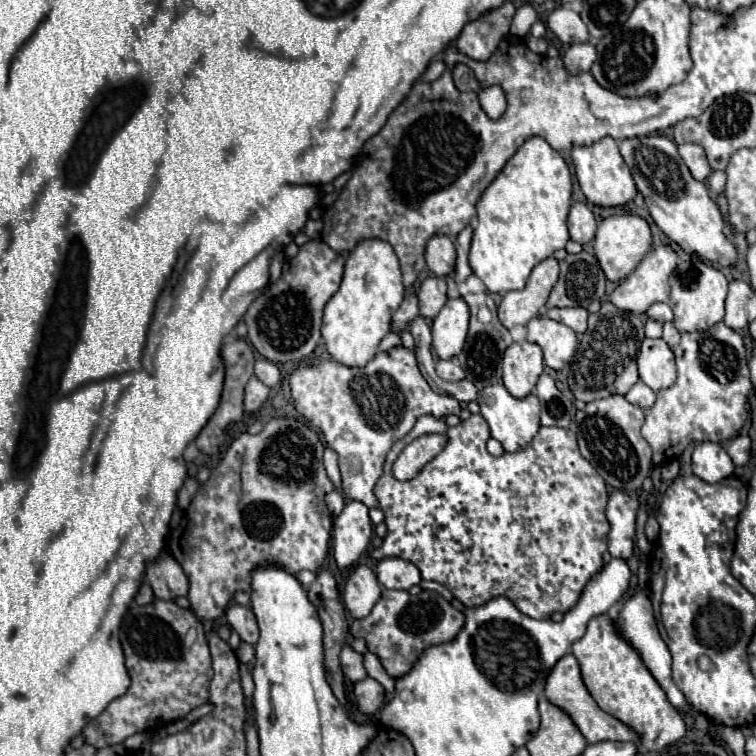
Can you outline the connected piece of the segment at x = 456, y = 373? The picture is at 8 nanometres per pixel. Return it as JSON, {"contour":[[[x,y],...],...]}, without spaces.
{"contour":[[[440,359],[436,363],[436,373],[444,381],[460,381],[460,379],[464,379],[464,371],[462,371],[462,367],[454,359],[446,359],[446,361]]]}

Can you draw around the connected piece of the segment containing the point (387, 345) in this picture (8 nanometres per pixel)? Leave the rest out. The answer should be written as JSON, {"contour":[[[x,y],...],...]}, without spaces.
{"contour":[[[390,331],[388,335],[386,335],[379,344],[379,351],[388,351],[392,347],[402,345],[400,334],[394,333]]]}

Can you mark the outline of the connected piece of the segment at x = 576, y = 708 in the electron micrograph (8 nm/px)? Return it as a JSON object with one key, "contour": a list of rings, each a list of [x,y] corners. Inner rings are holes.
{"contour":[[[572,653],[564,655],[556,667],[552,669],[552,673],[548,675],[546,679],[546,689],[544,689],[548,701],[554,701],[554,705],[558,705],[560,709],[564,709],[572,719],[574,723],[578,725],[578,729],[582,731],[582,735],[586,737],[588,743],[600,743],[600,741],[640,741],[638,733],[634,729],[630,729],[628,725],[624,725],[622,721],[618,721],[616,717],[604,713],[596,701],[592,699],[592,695],[588,693],[586,685],[582,683],[582,677],[580,677],[580,667],[578,667],[578,661]]]}

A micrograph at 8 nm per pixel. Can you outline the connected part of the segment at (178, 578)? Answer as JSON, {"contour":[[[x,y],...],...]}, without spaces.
{"contour":[[[162,551],[156,561],[146,563],[146,581],[158,599],[172,601],[174,597],[188,593],[188,577],[166,551]]]}

